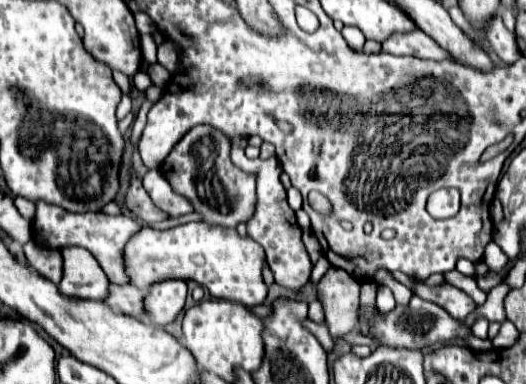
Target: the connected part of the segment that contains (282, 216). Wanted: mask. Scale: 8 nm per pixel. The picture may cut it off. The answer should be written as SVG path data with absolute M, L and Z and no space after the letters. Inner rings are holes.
M232 145L230 159L234 161L236 167L258 175L258 203L256 203L254 217L246 223L248 225L248 235L256 243L260 243L264 247L266 259L268 259L268 265L272 269L272 273L274 273L276 283L280 283L282 287L288 287L292 291L298 291L310 279L312 263L310 263L306 247L302 243L302 229L298 227L296 215L294 215L294 211L290 209L290 205L286 201L286 189L280 183L282 167L280 167L278 159L276 157L266 159L266 161L262 161L262 159L248 159L244 155L244 149L238 147L238 145Z

